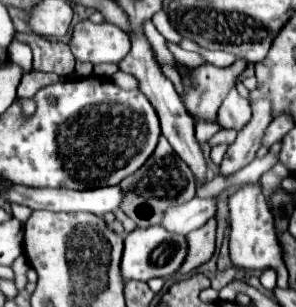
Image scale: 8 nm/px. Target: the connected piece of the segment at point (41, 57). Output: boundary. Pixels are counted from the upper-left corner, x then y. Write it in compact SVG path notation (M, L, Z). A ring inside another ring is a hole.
M16 33L16 39L28 43L34 49L34 69L36 71L52 71L62 77L74 73L76 59L68 43L50 41L40 35L20 35L20 33Z

